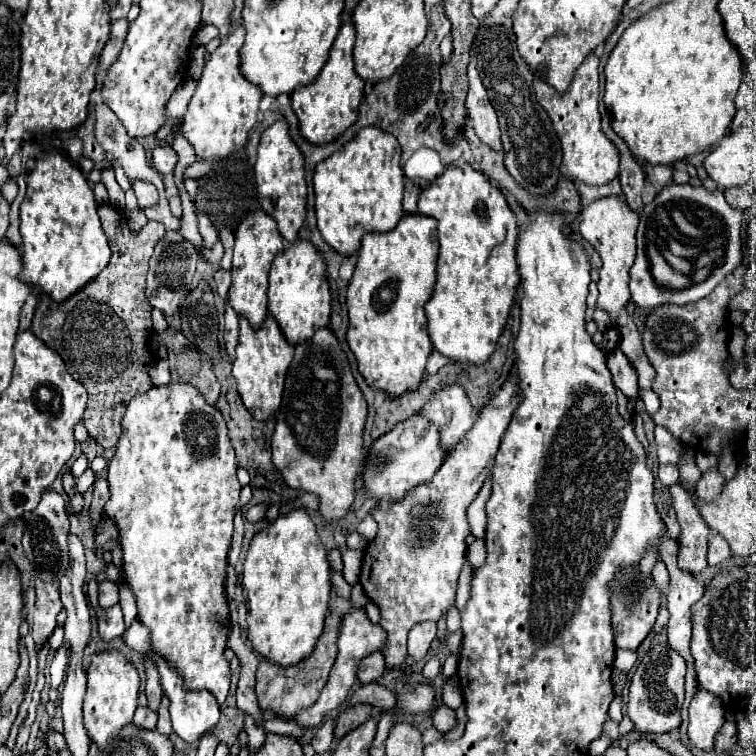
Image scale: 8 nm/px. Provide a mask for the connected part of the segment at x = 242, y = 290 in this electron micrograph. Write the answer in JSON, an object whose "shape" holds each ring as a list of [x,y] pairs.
{"shape":[[[257,210],[255,214],[247,216],[235,230],[235,252],[231,268],[233,282],[229,288],[229,306],[237,312],[237,316],[249,320],[253,328],[259,328],[261,322],[267,318],[267,274],[277,252],[283,250],[285,244],[277,230],[277,222],[263,210]]]}

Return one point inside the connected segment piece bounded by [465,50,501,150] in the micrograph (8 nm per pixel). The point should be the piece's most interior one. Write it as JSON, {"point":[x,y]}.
{"point":[483,118]}

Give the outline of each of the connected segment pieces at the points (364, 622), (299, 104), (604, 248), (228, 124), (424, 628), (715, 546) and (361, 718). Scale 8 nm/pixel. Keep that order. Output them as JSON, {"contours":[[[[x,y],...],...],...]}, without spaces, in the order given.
{"contours":[[[[353,610],[353,612],[345,614],[343,620],[345,620],[345,622],[343,622],[343,630],[341,630],[341,636],[339,636],[339,654],[337,654],[337,660],[335,660],[335,664],[333,664],[329,682],[325,684],[325,688],[323,688],[319,700],[317,700],[311,708],[307,708],[307,710],[303,710],[301,714],[295,716],[305,728],[317,728],[317,726],[321,724],[323,716],[325,716],[329,710],[333,710],[333,708],[337,708],[337,706],[343,704],[343,700],[347,698],[347,694],[349,694],[353,682],[357,680],[357,664],[361,662],[361,658],[367,656],[367,654],[371,654],[373,650],[381,650],[381,646],[383,646],[383,642],[385,642],[383,628],[377,626],[377,624],[371,624],[371,620],[365,616],[363,610]]],[[[351,22],[343,24],[335,44],[331,48],[329,60],[323,66],[317,80],[305,88],[297,88],[291,94],[291,106],[299,118],[301,134],[313,144],[329,144],[337,136],[341,136],[359,116],[359,104],[363,98],[363,80],[355,74],[353,68],[353,42],[355,42],[355,28]]],[[[611,196],[611,198],[601,198],[595,202],[589,202],[587,206],[581,208],[581,222],[579,222],[579,234],[583,240],[587,240],[601,256],[601,276],[597,282],[599,288],[599,298],[597,298],[597,308],[609,312],[611,322],[615,324],[617,332],[619,332],[619,342],[617,348],[629,358],[629,362],[633,364],[633,368],[637,370],[637,378],[639,378],[639,388],[641,390],[649,390],[655,378],[655,370],[649,364],[645,352],[643,352],[643,344],[641,344],[641,334],[633,322],[633,318],[627,314],[627,302],[629,302],[629,268],[635,262],[635,232],[637,232],[637,224],[639,224],[639,216],[635,212],[629,210],[629,206],[623,204],[623,198]]],[[[239,24],[221,42],[221,46],[209,56],[203,66],[197,90],[189,102],[183,118],[183,136],[195,148],[199,158],[205,156],[229,156],[237,148],[243,148],[249,140],[249,132],[259,120],[259,102],[263,92],[251,84],[239,70],[239,50],[243,46],[245,28]]],[[[435,622],[415,624],[409,632],[409,656],[413,660],[425,658],[425,654],[429,652],[429,646],[435,640],[435,636],[437,636],[437,624]]],[[[711,534],[709,536],[709,550],[707,550],[709,566],[717,566],[717,564],[725,562],[729,556],[731,556],[731,548],[729,548],[727,540],[721,538],[719,534]]],[[[355,704],[349,706],[345,712],[339,714],[337,718],[337,726],[335,726],[335,738],[341,740],[347,732],[355,730],[359,724],[363,724],[369,716],[373,714],[373,708],[367,704]]]]}

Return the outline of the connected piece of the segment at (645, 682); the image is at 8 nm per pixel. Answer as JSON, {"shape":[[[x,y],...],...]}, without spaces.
{"shape":[[[653,646],[639,662],[631,686],[627,714],[639,732],[671,732],[681,724],[685,660],[671,646]]]}

